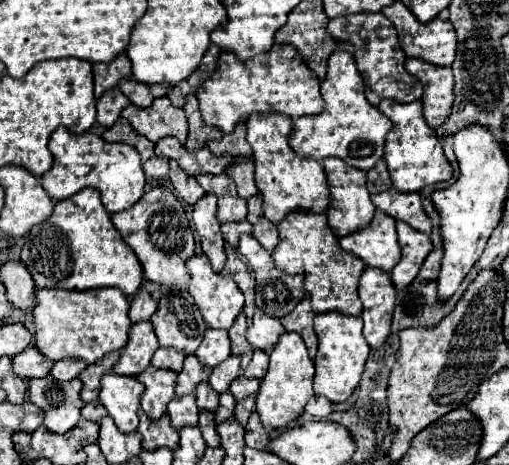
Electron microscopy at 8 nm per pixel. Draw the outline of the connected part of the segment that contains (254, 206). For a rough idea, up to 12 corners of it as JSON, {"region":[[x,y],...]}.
{"region":[[260,195],[248,201],[248,221],[260,245],[272,251],[278,243],[276,225],[262,213]]}

